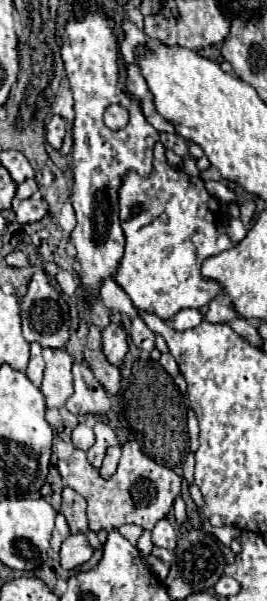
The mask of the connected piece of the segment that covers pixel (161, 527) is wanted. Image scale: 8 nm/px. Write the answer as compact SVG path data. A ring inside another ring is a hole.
M163 518L155 524L153 528L153 544L159 546L159 548L167 548L167 550L173 550L175 544L177 544L177 532L173 528L173 524Z

